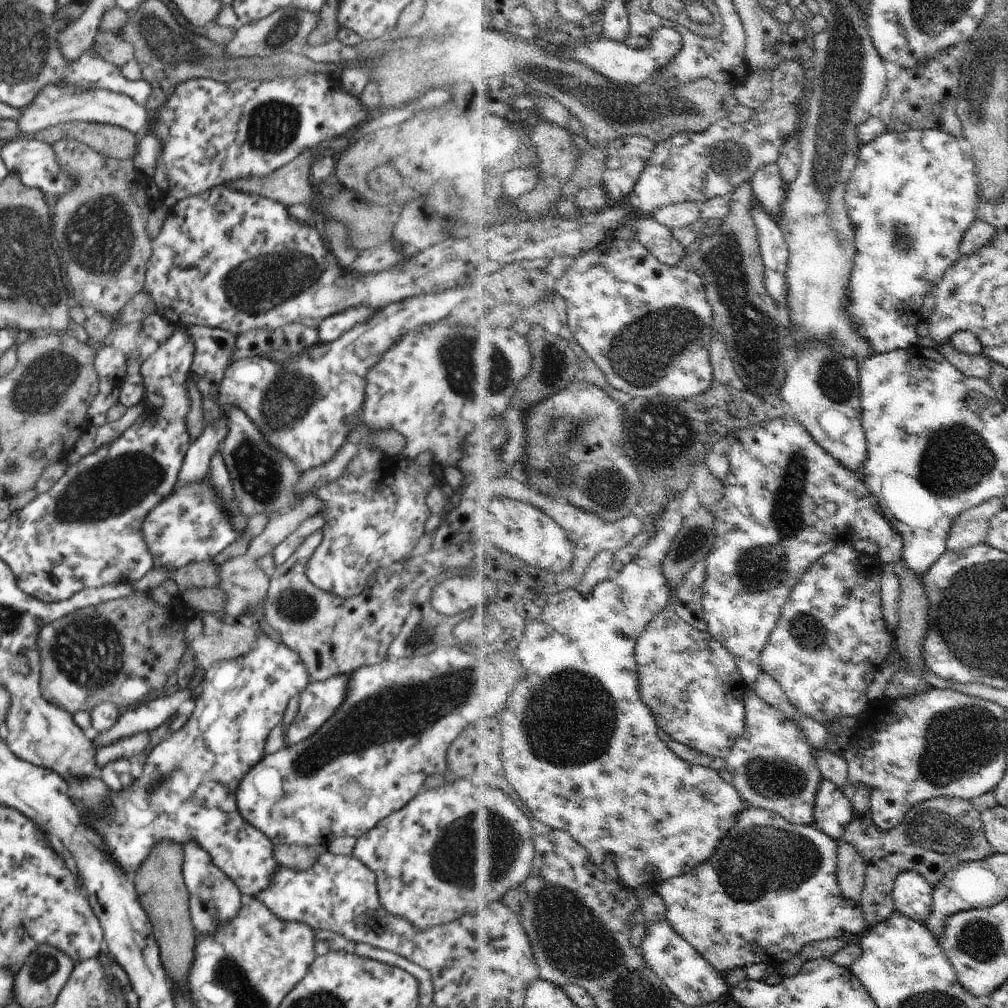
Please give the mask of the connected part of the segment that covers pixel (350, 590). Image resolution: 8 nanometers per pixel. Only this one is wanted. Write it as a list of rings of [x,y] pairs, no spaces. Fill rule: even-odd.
[[[388,456],[375,470],[366,472],[359,478],[344,472],[342,477],[334,480],[335,482],[329,486],[313,490],[312,493],[322,499],[322,516],[327,522],[323,526],[322,542],[306,565],[306,574],[310,582],[332,594],[353,597],[365,591],[382,569],[410,557],[414,546],[425,532],[426,519],[432,514],[426,506],[425,498],[428,491],[435,486],[437,472],[440,470],[441,468],[435,468],[434,465],[418,466],[405,456]]]

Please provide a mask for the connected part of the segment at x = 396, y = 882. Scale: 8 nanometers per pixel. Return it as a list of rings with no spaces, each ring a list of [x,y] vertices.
[[[449,776],[442,786],[422,790],[410,802],[361,834],[351,854],[377,876],[377,893],[381,905],[392,916],[406,919],[416,930],[428,930],[459,920],[468,913],[477,913],[480,906],[488,907],[498,901],[504,902],[511,888],[526,885],[536,856],[536,834],[530,824],[524,824],[524,836],[518,832],[514,822],[506,820],[504,824],[504,812],[506,818],[524,816],[524,822],[530,822],[514,798],[504,790],[474,786],[464,778],[460,780]]]

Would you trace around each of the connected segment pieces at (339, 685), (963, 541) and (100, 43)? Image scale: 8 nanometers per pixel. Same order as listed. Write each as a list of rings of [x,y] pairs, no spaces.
[[[349,675],[313,681],[299,694],[299,711],[285,732],[287,746],[309,739],[339,709]]]
[[[992,499],[956,517],[947,538],[947,550],[958,552],[985,542],[990,519],[1002,509],[1006,509],[1006,506]]]
[[[99,29],[95,36],[94,48],[96,54],[118,65],[119,68],[135,56],[135,48],[131,43],[125,41],[119,33],[114,33],[109,29]]]

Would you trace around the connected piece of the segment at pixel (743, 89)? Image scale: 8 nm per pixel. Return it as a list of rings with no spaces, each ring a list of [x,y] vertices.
[[[770,68],[764,72],[752,73],[746,84],[736,88],[736,98],[740,105],[747,105],[756,110],[766,104],[772,98],[772,94],[773,72],[770,72]]]

